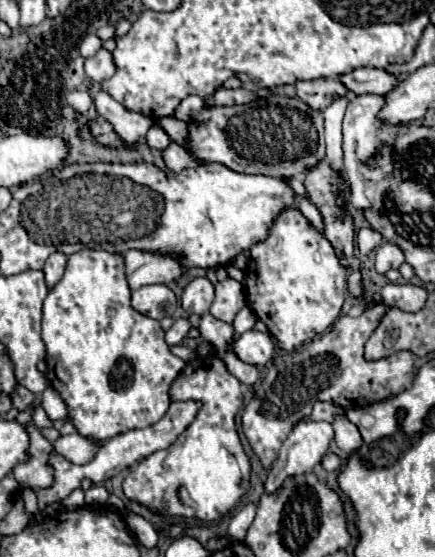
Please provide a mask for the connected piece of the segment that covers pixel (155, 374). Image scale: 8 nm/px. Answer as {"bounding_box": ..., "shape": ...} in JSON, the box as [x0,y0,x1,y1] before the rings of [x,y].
{"bounding_box":[42,249,184,441],"shape":[[[84,249],[68,257],[66,273],[44,301],[42,341],[46,345],[48,385],[64,399],[68,419],[76,431],[94,441],[106,441],[128,429],[144,429],[158,423],[170,407],[170,383],[184,369],[184,361],[170,353],[164,331],[156,319],[150,319],[130,307],[130,289],[124,275],[124,259],[116,253]]]}

